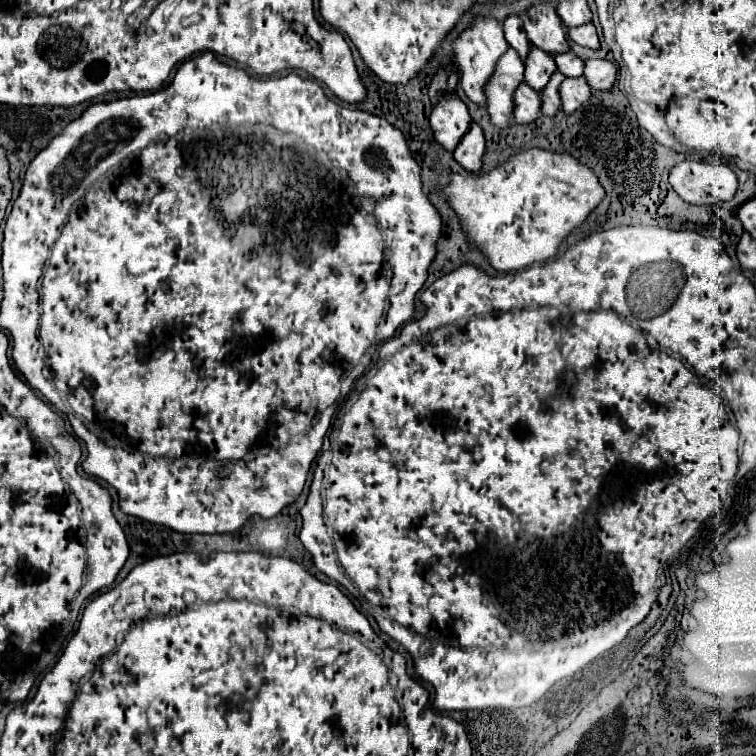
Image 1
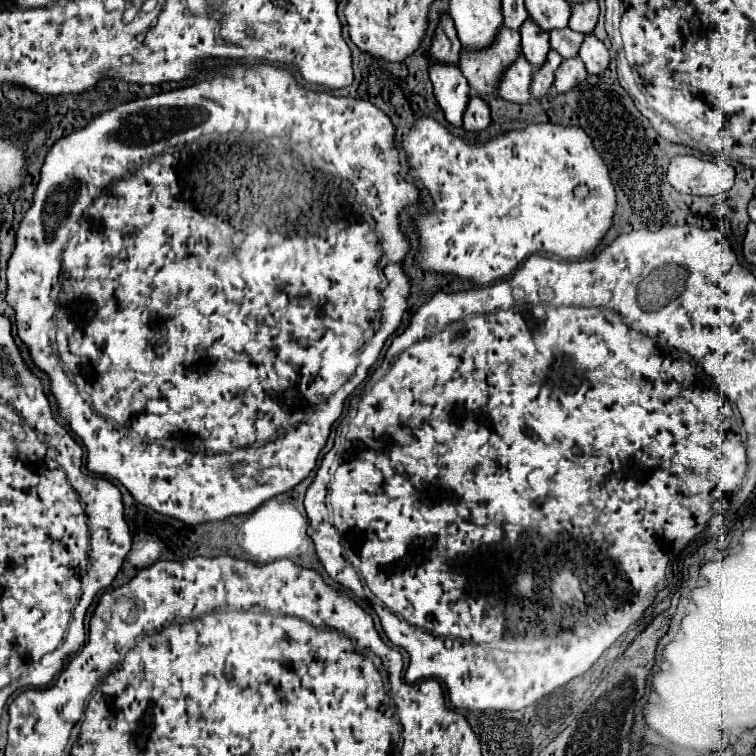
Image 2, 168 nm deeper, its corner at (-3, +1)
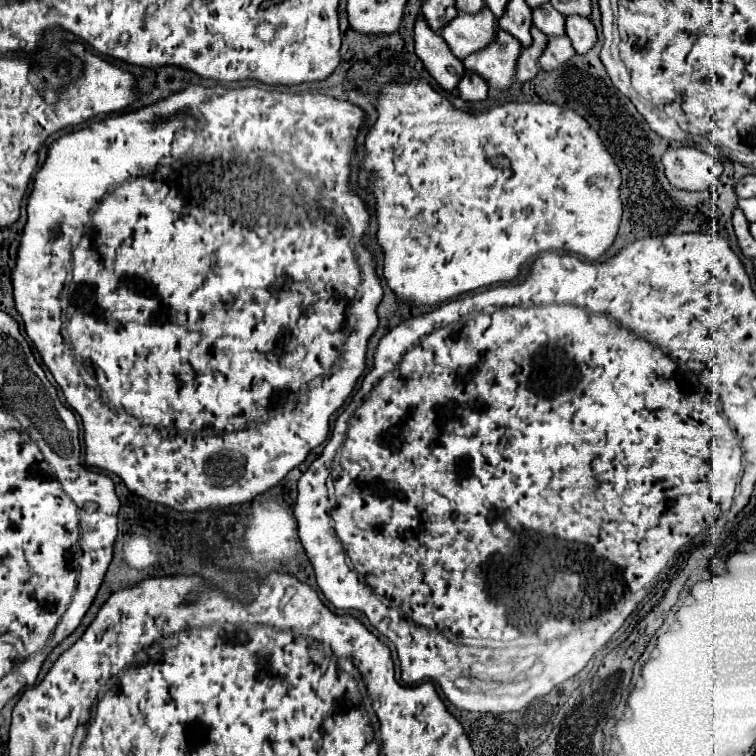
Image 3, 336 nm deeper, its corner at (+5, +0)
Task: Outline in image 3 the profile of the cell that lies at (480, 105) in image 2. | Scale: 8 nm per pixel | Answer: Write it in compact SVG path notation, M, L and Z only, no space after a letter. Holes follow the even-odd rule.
M466 72L466 76L458 84L458 92L466 102L482 102L488 98L488 84L480 76Z

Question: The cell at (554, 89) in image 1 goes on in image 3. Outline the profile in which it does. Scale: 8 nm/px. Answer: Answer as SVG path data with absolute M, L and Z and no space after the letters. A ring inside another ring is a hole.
M532 26L532 38L534 38L532 46L522 48L522 54L520 54L520 60L516 66L516 82L520 82L520 84L530 82L540 72L538 60L544 54L544 48L548 46L548 38L536 26Z

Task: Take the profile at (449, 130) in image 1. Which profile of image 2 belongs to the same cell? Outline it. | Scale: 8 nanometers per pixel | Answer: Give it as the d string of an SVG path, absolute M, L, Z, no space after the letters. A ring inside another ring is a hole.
M430 61L430 79L434 83L434 95L446 115L446 119L454 125L462 125L462 115L468 105L468 81L462 75L460 67L450 63L432 63Z

